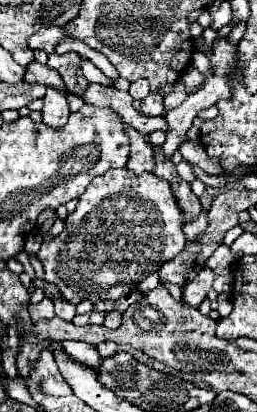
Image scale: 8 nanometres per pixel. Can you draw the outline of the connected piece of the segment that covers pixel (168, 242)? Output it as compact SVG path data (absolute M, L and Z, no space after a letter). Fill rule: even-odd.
M111 169L91 181L87 191L79 197L75 213L67 217L63 233L55 239L43 241L37 257L47 271L47 283L57 285L67 301L79 303L83 299L119 299L123 293L119 293L117 287L139 285L141 279L145 279L149 273L159 271L161 263L179 255L183 247L183 223L175 197L171 195L171 185L163 179L157 179L153 173L135 175L127 169Z

